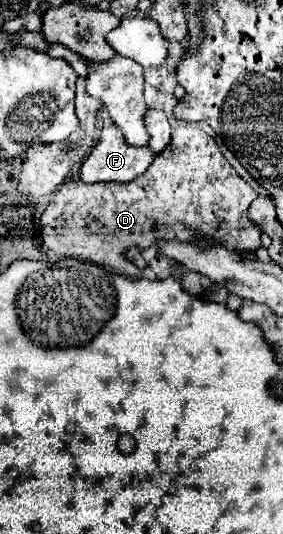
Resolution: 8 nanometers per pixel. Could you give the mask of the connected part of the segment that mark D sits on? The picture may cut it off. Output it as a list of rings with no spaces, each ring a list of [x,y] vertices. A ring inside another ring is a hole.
[[[180,126],[172,130],[172,142],[150,168],[128,184],[64,182],[40,216],[42,240],[58,256],[96,262],[134,278],[136,266],[124,258],[126,250],[144,250],[158,240],[194,242],[204,234],[228,250],[258,250],[260,228],[248,216],[248,206],[256,196],[222,156],[212,136],[196,126]]]

